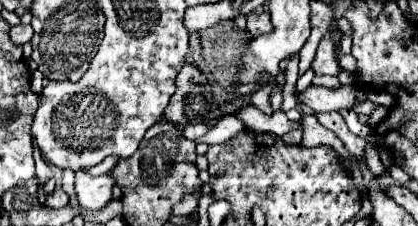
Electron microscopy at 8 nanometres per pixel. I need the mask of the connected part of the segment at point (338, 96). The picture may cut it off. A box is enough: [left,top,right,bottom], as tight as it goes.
[299,85,355,115]

